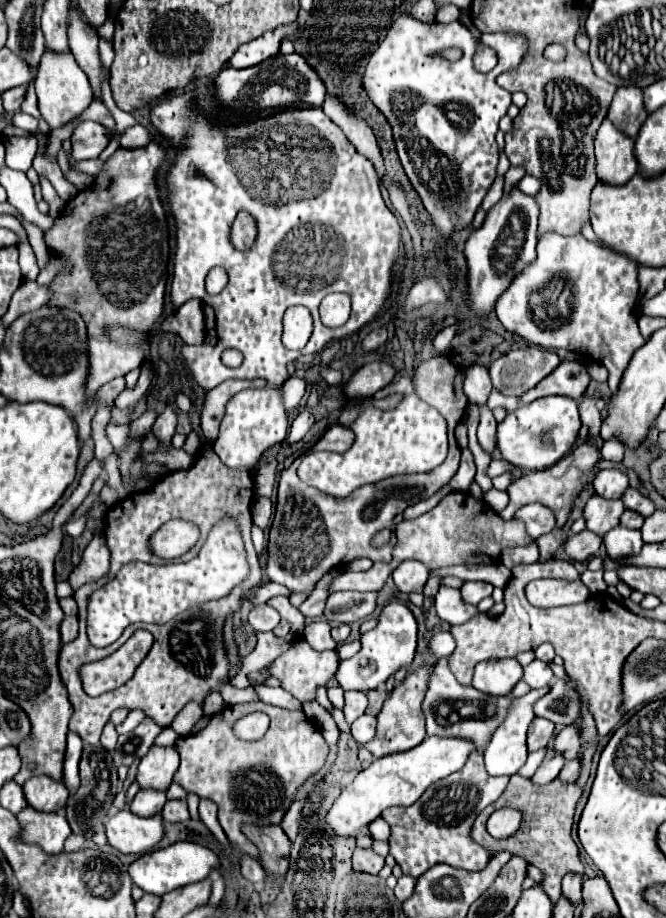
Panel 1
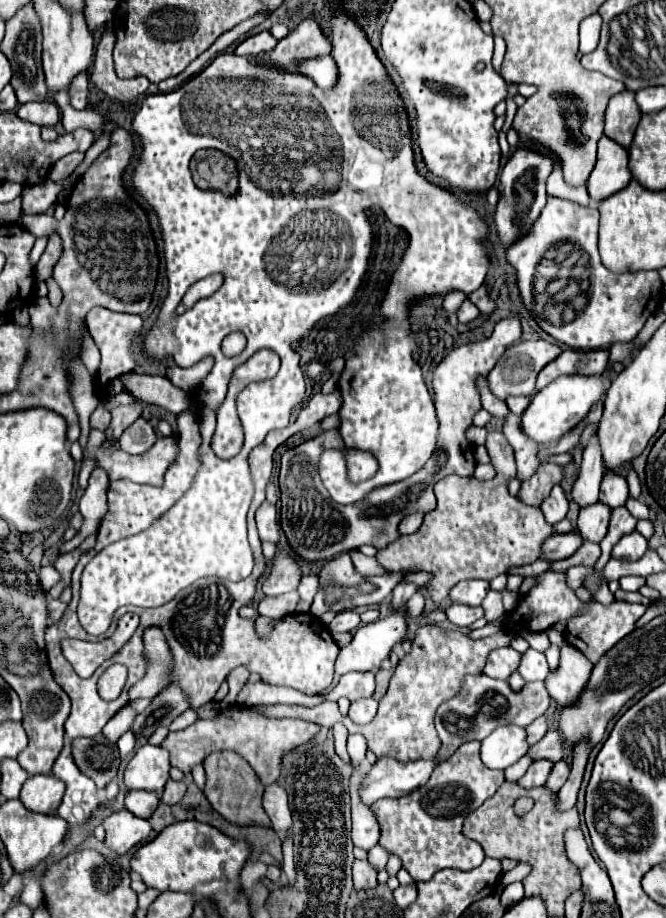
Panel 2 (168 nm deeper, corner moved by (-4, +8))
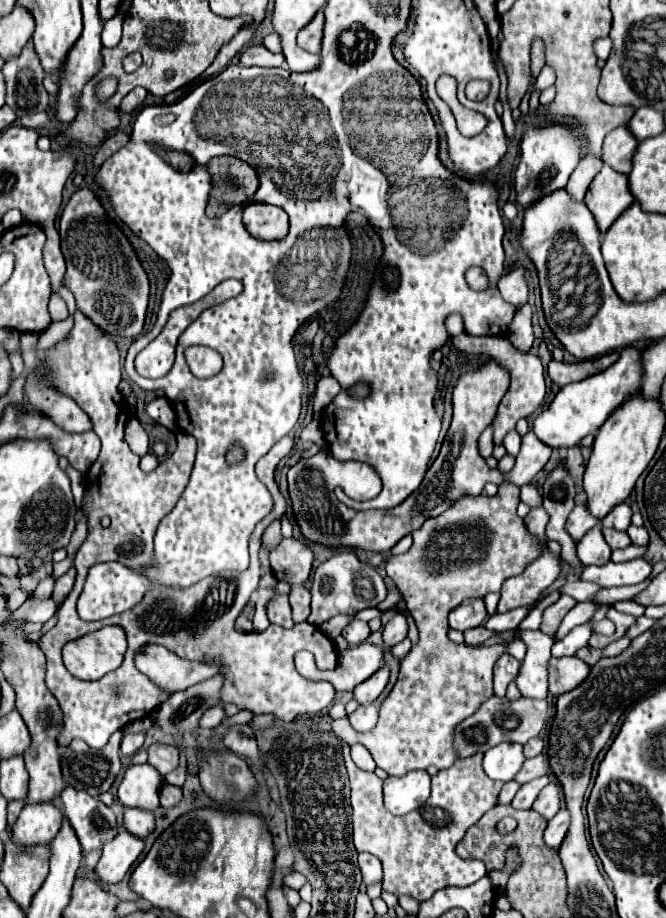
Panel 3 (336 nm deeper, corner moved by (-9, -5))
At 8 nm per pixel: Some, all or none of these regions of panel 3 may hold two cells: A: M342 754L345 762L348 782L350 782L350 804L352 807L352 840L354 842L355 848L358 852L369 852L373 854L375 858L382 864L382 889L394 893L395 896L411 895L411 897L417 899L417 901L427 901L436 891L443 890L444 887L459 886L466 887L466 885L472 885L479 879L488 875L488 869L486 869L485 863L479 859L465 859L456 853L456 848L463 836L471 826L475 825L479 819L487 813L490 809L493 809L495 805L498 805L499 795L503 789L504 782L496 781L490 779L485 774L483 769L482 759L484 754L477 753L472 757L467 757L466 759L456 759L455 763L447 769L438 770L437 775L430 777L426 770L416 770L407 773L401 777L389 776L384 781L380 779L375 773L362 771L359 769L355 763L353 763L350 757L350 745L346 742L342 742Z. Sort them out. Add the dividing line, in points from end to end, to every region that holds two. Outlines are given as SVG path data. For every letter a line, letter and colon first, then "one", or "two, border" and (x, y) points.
A: two, border (432, 777), (430, 792), (424, 803), (401, 815), (393, 814), (383, 805), (382, 781)

